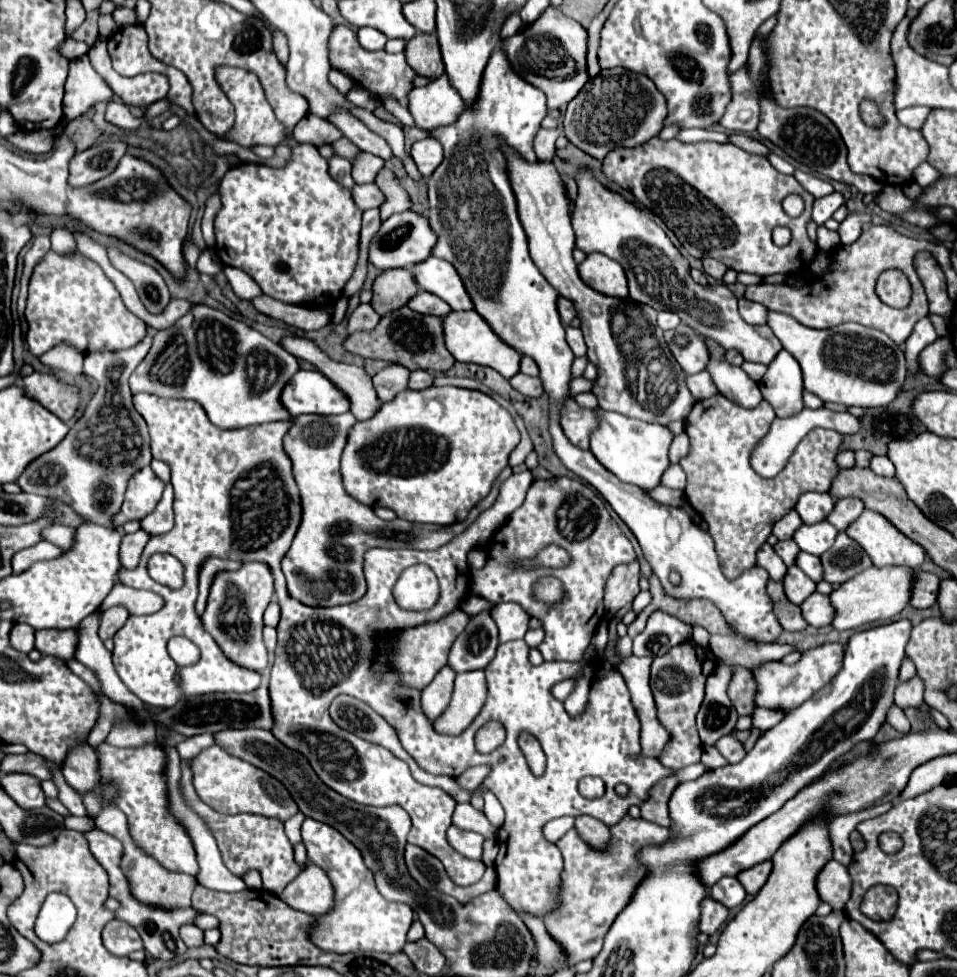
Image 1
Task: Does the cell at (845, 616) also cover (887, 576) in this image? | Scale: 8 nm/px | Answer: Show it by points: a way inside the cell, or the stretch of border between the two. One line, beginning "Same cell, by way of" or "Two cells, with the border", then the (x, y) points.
Same cell, by way of (862, 596)

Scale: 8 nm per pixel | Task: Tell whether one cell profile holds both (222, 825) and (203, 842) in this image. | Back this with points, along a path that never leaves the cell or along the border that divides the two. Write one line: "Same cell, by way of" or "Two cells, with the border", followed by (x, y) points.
Two cells, with the border (188, 803), (205, 819), (217, 840), (224, 864), (230, 869), (230, 872)

